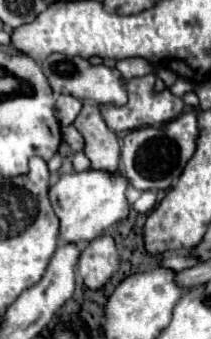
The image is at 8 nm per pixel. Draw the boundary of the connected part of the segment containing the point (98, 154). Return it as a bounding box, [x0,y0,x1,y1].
[73,101,119,171]

